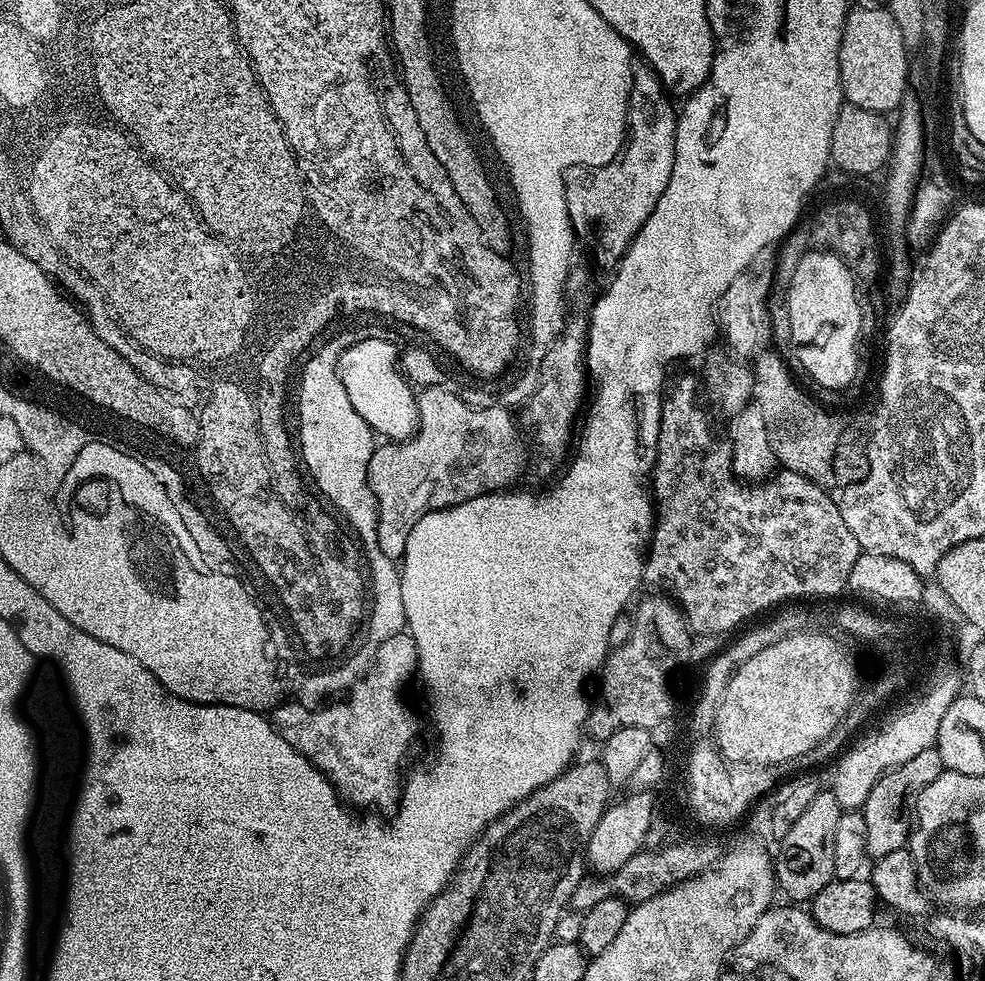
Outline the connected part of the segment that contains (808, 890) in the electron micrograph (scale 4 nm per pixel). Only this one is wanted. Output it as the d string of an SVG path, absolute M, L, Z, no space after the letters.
M822 790L806 806L798 822L790 826L785 836L779 837L780 853L774 856L774 875L781 893L785 892L792 902L810 902L834 879L834 834L841 814L838 798L830 790Z

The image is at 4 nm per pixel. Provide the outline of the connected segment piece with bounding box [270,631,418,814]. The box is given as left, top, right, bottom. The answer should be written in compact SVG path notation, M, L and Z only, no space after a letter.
M407 631L399 632L394 634L394 638L386 638L386 642L382 642L378 646L377 654L373 658L371 664L363 674L352 683L351 688L348 689L346 695L343 699L336 698L331 702L325 703L323 706L309 707L306 704L300 704L295 702L282 703L276 708L273 708L270 712L270 719L272 721L273 727L276 728L276 732L282 736L290 744L294 746L294 750L298 750L303 754L306 759L312 763L316 769L323 774L325 778L332 783L332 787L336 789L336 795L340 797L341 801L345 805L351 806L356 810L374 810L370 808L377 808L377 813L388 814L397 807L400 794L402 791L402 780L401 777L396 777L400 772L400 763L404 760L404 755L408 752L408 747L412 744L412 739L416 736L416 716L412 713L412 708L410 705L404 701L404 687L408 684L408 679L415 677L417 675L416 671L416 659L418 658L418 650L416 649L416 643L414 638L409 636Z

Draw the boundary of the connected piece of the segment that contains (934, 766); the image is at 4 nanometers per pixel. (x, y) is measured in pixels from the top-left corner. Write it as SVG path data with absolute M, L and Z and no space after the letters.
M931 748L922 750L922 754L910 758L910 762L902 762L902 766L892 768L886 774L882 774L878 782L874 782L874 788L870 790L862 809L866 818L866 846L869 857L879 858L886 854L894 854L894 850L907 845L910 805L923 788L930 786L930 782L934 782L934 778L938 778L945 771L938 750Z

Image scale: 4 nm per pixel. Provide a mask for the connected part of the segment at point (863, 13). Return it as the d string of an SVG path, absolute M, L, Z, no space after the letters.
M853 7L844 19L840 43L840 85L844 87L845 101L862 110L895 113L906 99L908 55L902 30L898 30L898 22L894 22L887 7Z

